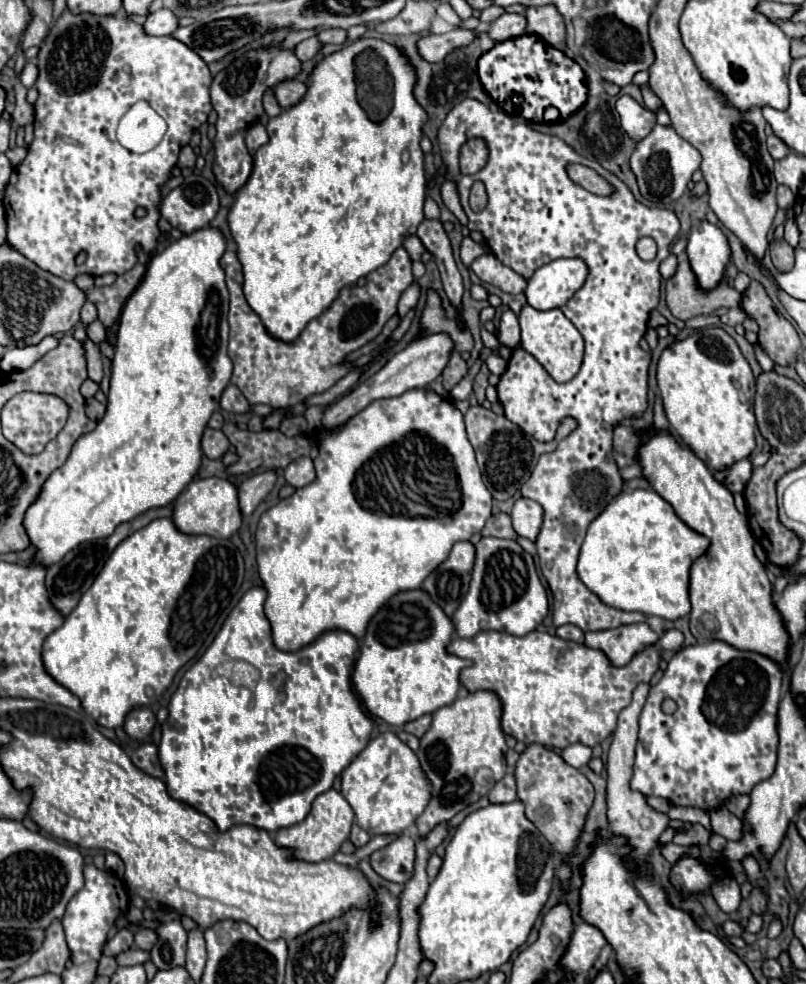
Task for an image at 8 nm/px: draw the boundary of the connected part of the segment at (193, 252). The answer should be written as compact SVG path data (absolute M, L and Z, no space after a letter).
M204 227L204 229L198 229L190 235L180 237L170 247L166 247L162 253L154 255L152 261L148 263L148 269L146 269L146 275L144 275L140 287L132 293L132 297L126 301L126 305L122 309L118 337L116 337L116 349L114 349L114 359L112 359L112 377L110 377L106 415L102 421L98 421L98 425L92 433L82 435L74 443L68 461L46 479L46 483L42 485L40 497L36 497L36 501L28 507L28 511L24 515L24 529L30 537L30 545L36 549L36 553L34 553L36 565L50 567L54 563L60 563L64 559L64 555L68 551L72 551L76 545L80 545L84 541L96 541L100 537L110 537L118 525L128 523L150 509L170 505L180 493L184 493L184 489L194 479L194 473L198 471L200 461L202 461L202 449L200 449L202 433L206 429L210 415L218 409L220 395L222 395L222 391L228 385L230 375L232 375L232 361L228 357L228 289L226 289L226 273L220 265L220 257L224 253L226 253L224 233L216 227Z

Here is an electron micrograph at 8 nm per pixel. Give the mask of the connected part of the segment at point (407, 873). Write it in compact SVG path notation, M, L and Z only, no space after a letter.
M400 835L396 841L370 855L372 869L386 881L404 885L410 881L416 863L416 843L408 835Z

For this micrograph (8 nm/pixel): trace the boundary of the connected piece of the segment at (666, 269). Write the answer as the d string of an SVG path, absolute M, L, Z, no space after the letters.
M670 253L670 255L660 263L660 275L662 275L662 279L668 279L668 277L674 275L674 271L676 271L676 255Z

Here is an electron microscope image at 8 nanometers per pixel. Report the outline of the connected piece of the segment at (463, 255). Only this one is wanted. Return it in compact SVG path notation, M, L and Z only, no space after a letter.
M469 236L464 237L460 246L460 258L467 267L471 265L474 259L487 253L487 246L473 241Z

